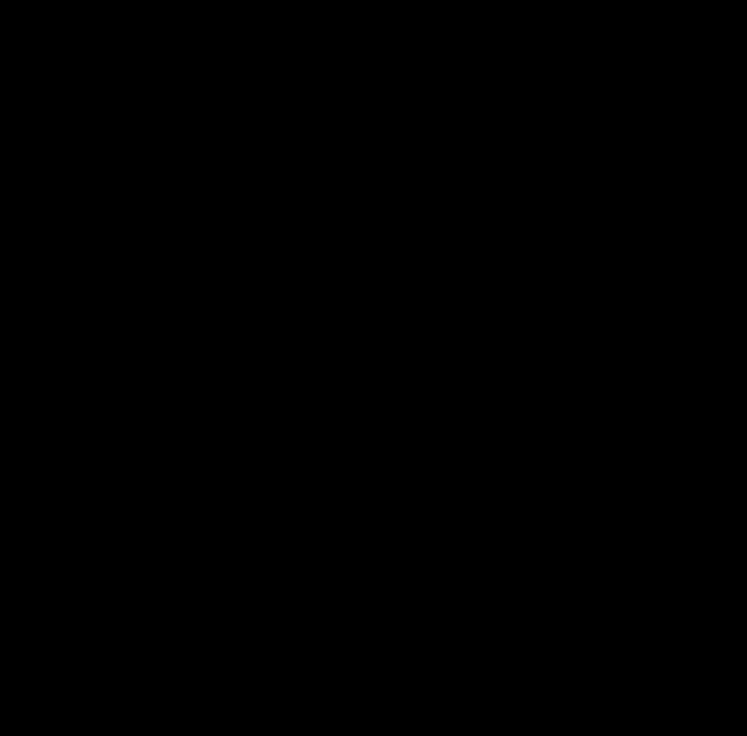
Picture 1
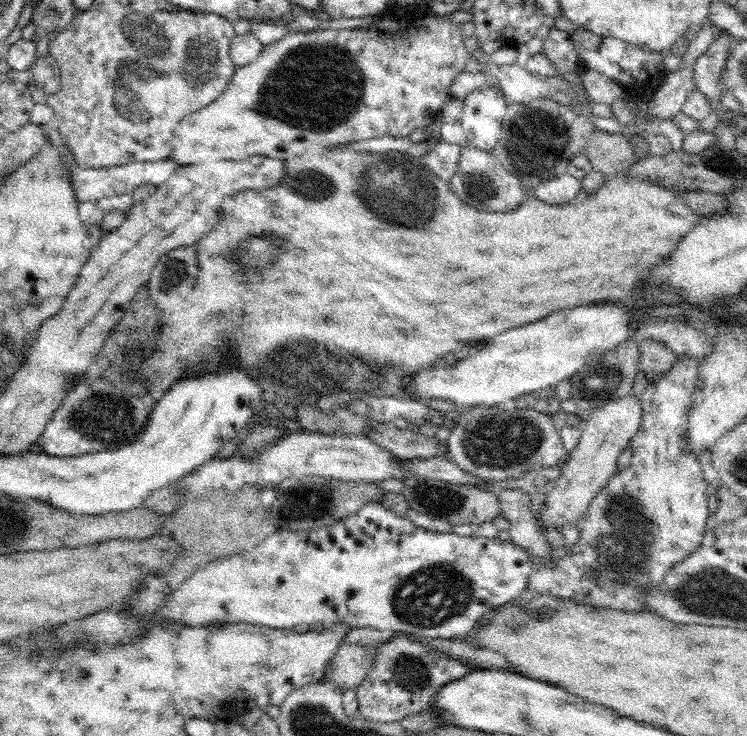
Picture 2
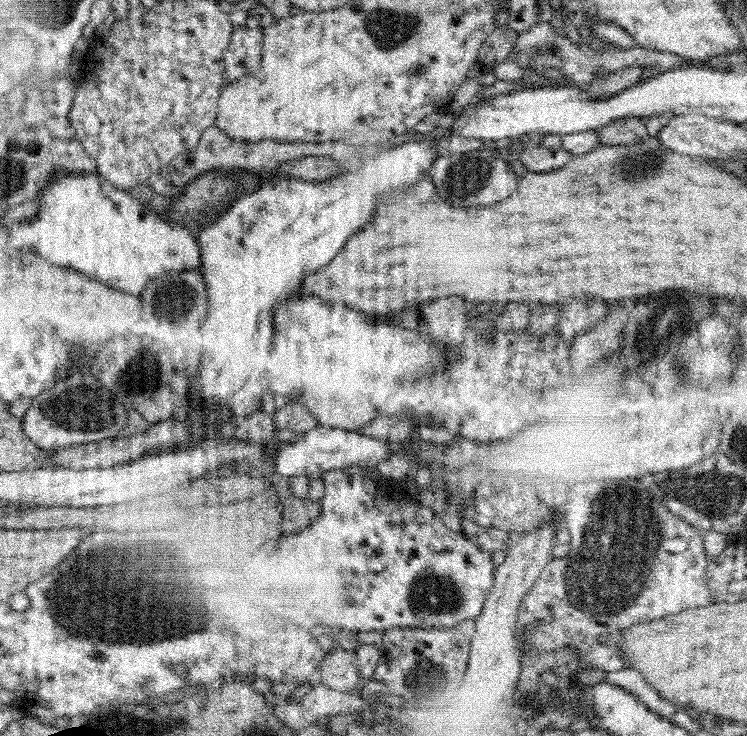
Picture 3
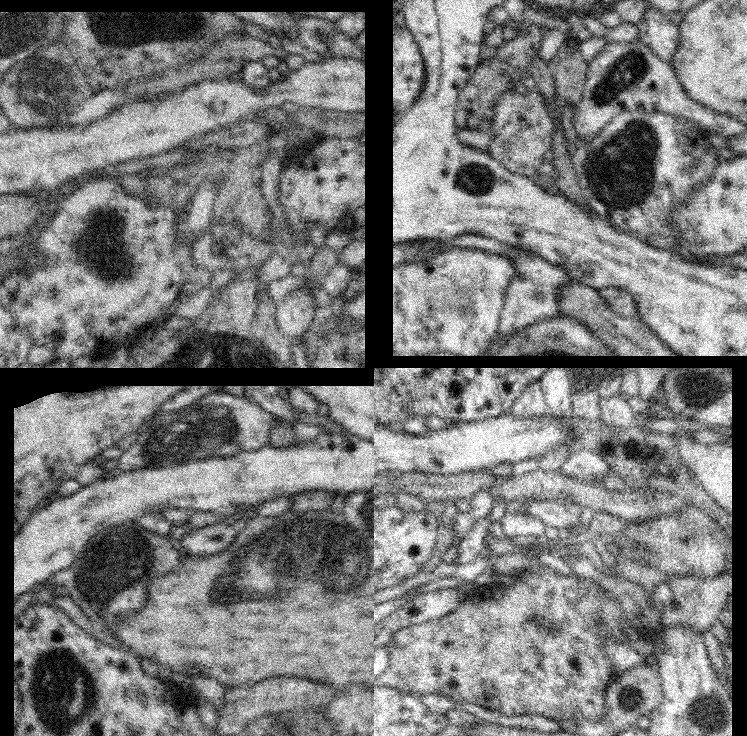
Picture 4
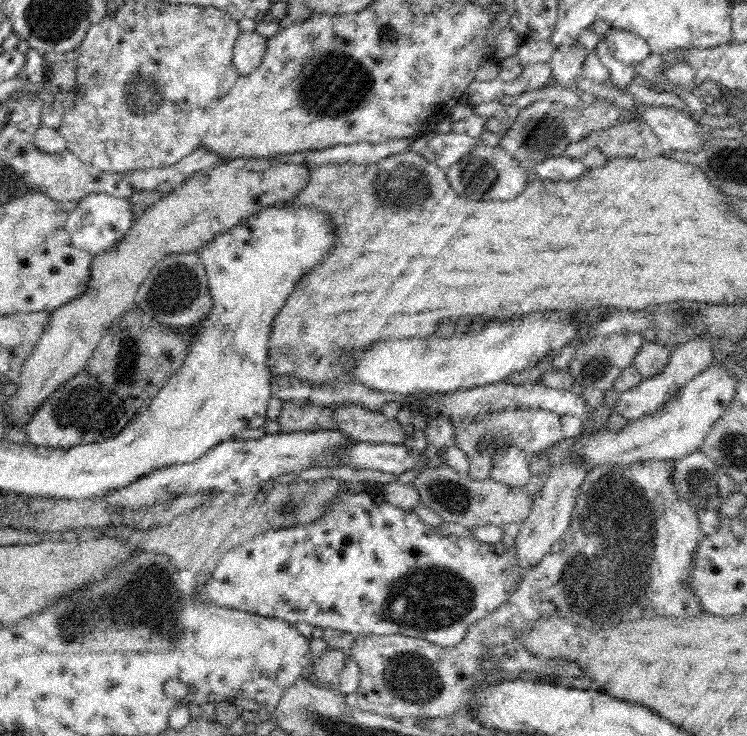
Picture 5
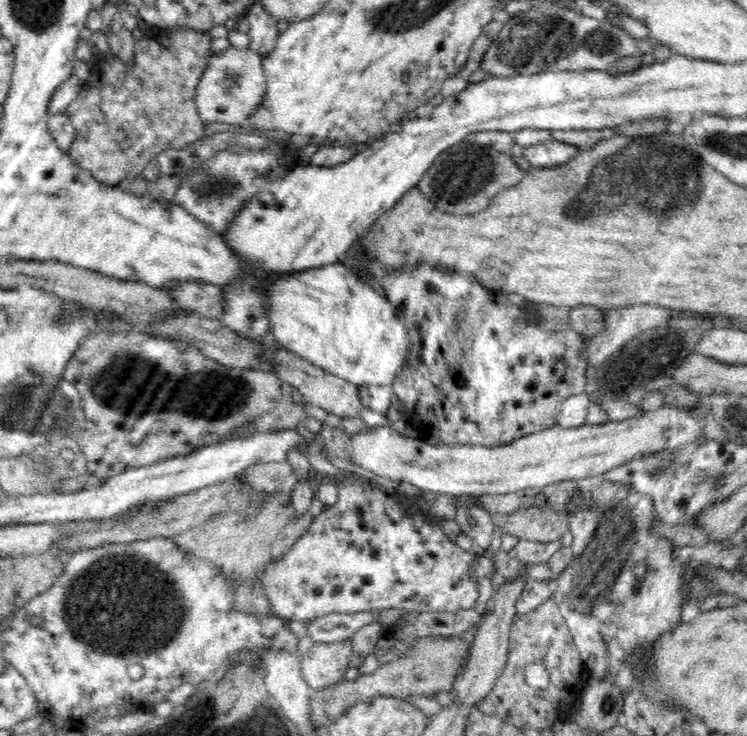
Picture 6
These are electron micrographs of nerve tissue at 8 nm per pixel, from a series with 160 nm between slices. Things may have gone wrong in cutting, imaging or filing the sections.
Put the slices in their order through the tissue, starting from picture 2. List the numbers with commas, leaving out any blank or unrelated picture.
2, 5, 3, 6, 4

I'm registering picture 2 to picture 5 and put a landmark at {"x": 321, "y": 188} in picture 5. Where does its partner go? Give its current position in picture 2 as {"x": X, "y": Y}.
{"x": 316, "y": 181}

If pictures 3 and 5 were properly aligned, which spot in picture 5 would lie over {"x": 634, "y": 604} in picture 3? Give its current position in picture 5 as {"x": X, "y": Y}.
{"x": 638, "y": 608}

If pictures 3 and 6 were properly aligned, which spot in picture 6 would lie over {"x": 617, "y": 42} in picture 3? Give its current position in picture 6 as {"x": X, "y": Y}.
{"x": 623, "y": 41}

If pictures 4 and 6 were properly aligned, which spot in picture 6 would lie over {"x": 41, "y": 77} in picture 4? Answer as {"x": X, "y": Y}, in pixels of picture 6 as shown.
{"x": 45, "y": 457}

